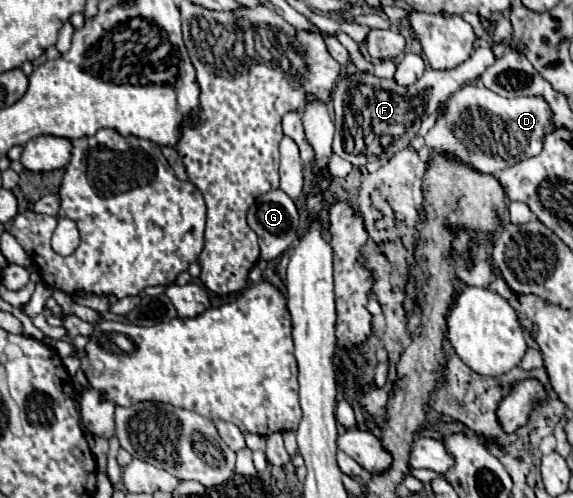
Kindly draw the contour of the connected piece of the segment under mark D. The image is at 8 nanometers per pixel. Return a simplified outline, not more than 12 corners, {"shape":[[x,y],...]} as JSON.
{"shape":[[464,87],[426,133],[432,151],[498,173],[556,129],[540,95]]}

